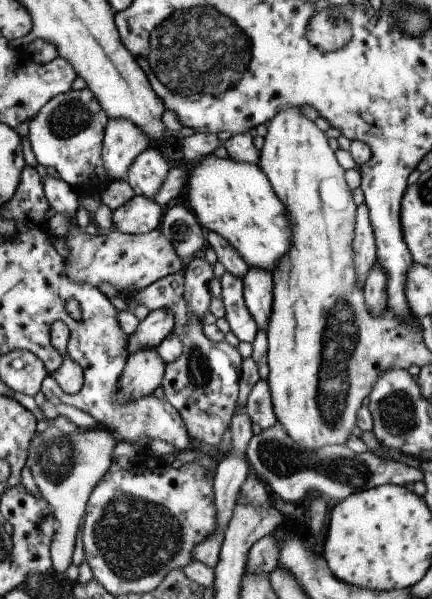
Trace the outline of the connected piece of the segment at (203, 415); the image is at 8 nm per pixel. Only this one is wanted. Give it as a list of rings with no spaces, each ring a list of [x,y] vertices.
[[[182,271],[169,274],[146,288],[137,290],[131,294],[128,305],[142,305],[149,312],[167,309],[172,315],[171,333],[181,342],[182,350],[176,359],[165,364],[160,383],[163,398],[178,411],[190,441],[198,440],[208,446],[217,446],[222,432],[230,424],[236,406],[243,358],[238,355],[236,348],[228,345],[226,341],[213,343],[204,336],[199,318],[184,300]]]

